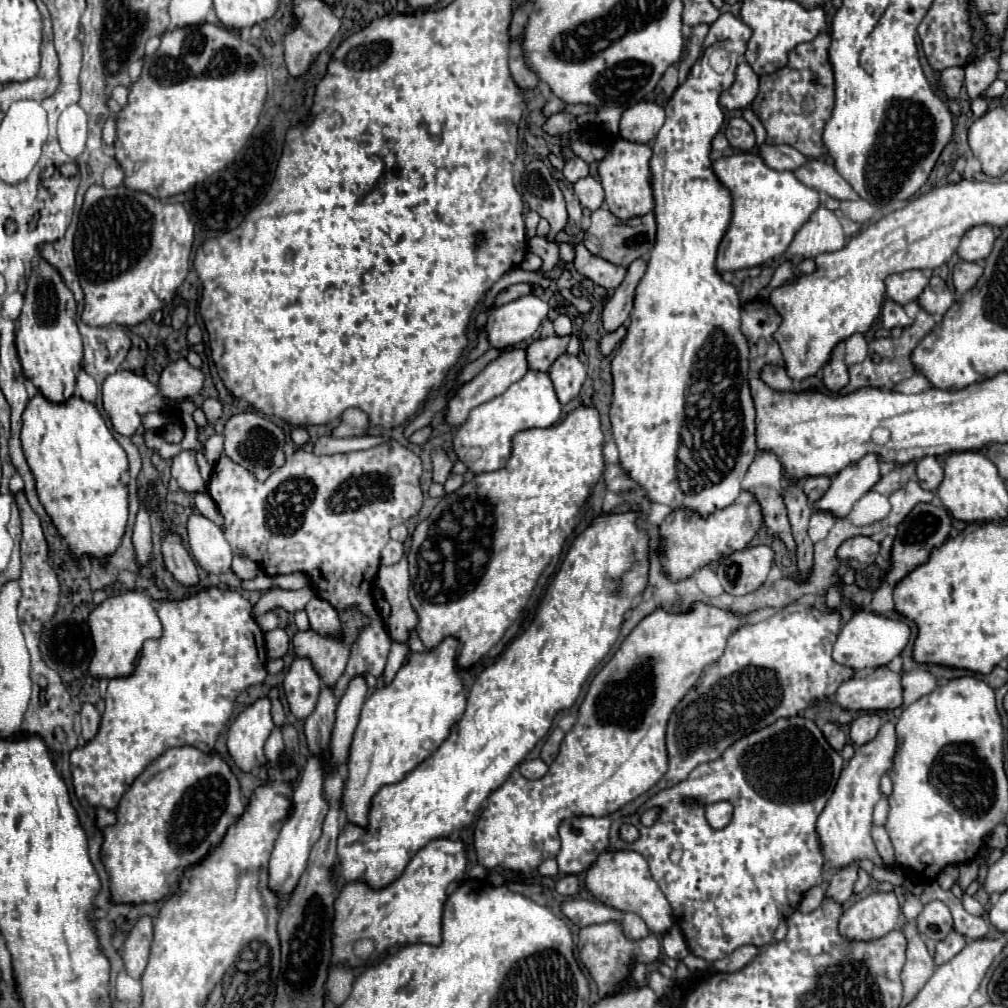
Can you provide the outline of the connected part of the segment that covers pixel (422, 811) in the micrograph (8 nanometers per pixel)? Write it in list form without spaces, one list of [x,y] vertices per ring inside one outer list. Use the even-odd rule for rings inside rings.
[[[639,511],[601,513],[581,535],[573,539],[561,569],[537,607],[535,619],[527,631],[521,633],[521,637],[511,641],[495,665],[489,665],[477,677],[467,697],[467,709],[447,741],[403,781],[385,785],[373,797],[369,829],[361,829],[351,823],[345,825],[337,843],[341,861],[337,867],[339,875],[347,881],[365,881],[377,889],[395,881],[407,867],[413,851],[425,847],[431,839],[449,837],[467,827],[481,811],[487,797],[507,781],[513,767],[519,765],[549,733],[555,715],[575,703],[581,685],[593,667],[609,653],[621,633],[625,615],[637,607],[641,593],[649,583],[649,533],[637,525],[637,519]]]

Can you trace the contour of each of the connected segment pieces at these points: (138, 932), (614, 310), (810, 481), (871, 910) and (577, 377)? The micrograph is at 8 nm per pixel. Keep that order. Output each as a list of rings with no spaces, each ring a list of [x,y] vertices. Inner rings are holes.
[[[139,917],[135,927],[131,929],[125,949],[123,949],[123,961],[125,969],[133,979],[141,979],[145,965],[149,961],[149,951],[151,951],[151,941],[153,941],[153,921],[151,917]]]
[[[633,261],[633,265],[629,265],[629,271],[627,271],[625,281],[615,289],[615,293],[611,295],[611,299],[605,303],[603,327],[605,327],[607,333],[617,331],[629,319],[631,309],[633,309],[635,287],[637,287],[637,283],[643,277],[645,267],[647,267],[645,261]]]
[[[807,477],[803,481],[803,489],[805,489],[809,501],[821,499],[829,487],[831,487],[831,477]]]
[[[873,891],[843,913],[839,929],[845,937],[869,941],[897,929],[899,917],[901,905],[895,891]]]
[[[563,353],[551,365],[549,375],[553,377],[553,385],[555,385],[559,401],[565,405],[579,395],[585,379],[587,379],[587,367],[577,357]]]

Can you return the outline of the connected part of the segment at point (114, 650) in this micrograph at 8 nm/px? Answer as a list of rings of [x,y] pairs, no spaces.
[[[127,591],[109,597],[89,615],[89,629],[95,645],[95,655],[89,665],[89,675],[95,679],[117,679],[135,673],[135,663],[145,639],[161,637],[161,623],[151,607],[151,597],[145,591]]]

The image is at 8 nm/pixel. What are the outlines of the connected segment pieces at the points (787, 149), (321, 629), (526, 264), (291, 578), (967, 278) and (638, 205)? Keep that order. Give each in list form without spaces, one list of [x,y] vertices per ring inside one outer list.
[[[761,145],[761,157],[777,171],[795,171],[807,163],[807,157],[791,145]]]
[[[315,595],[307,603],[305,611],[309,615],[311,627],[317,629],[317,633],[333,633],[333,629],[341,629],[341,625],[337,625],[337,611],[325,599],[319,599]]]
[[[528,252],[523,260],[520,268],[525,271],[538,271],[542,265],[542,259],[532,252]]]
[[[289,573],[289,575],[277,575],[273,577],[273,587],[283,587],[283,589],[301,589],[309,585],[309,577],[303,573]]]
[[[959,261],[953,269],[953,285],[957,289],[957,293],[965,293],[969,291],[977,279],[981,277],[983,269],[977,263],[969,263],[969,261]]]
[[[617,139],[615,145],[609,149],[609,157],[605,157],[605,161],[599,161],[599,177],[605,189],[605,205],[617,219],[641,217],[653,211],[649,159],[651,159],[651,145],[637,145],[625,139]]]

